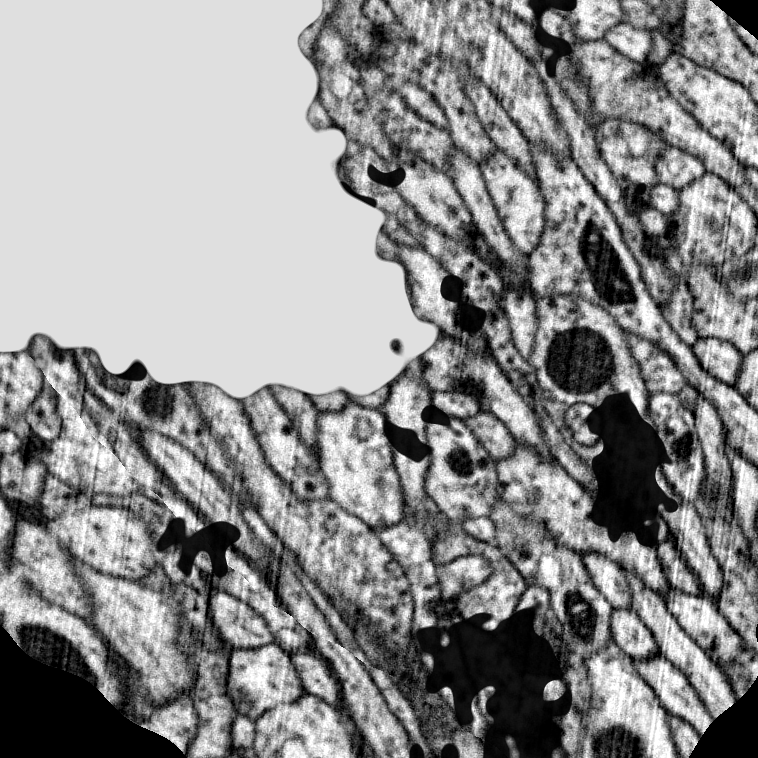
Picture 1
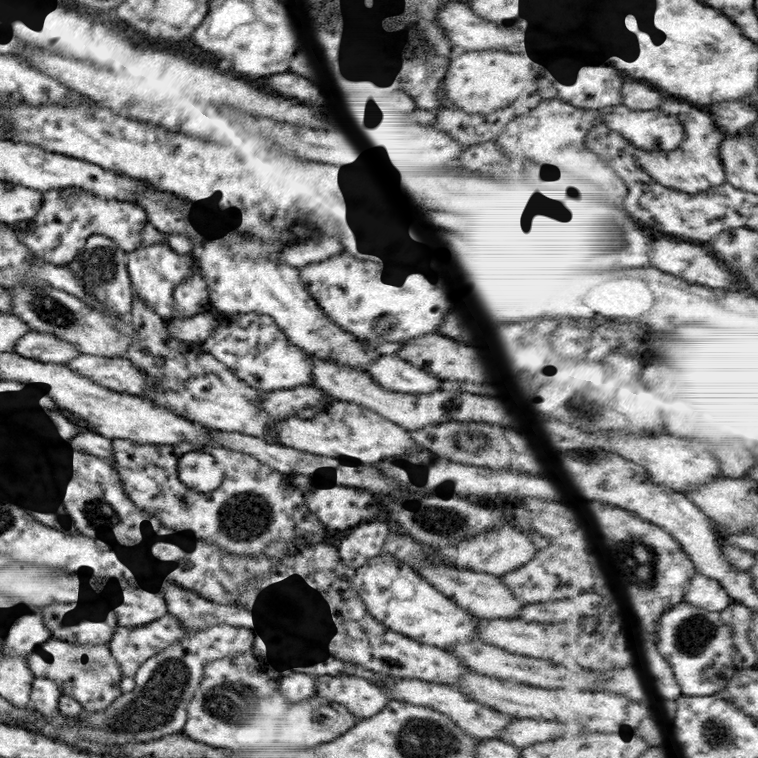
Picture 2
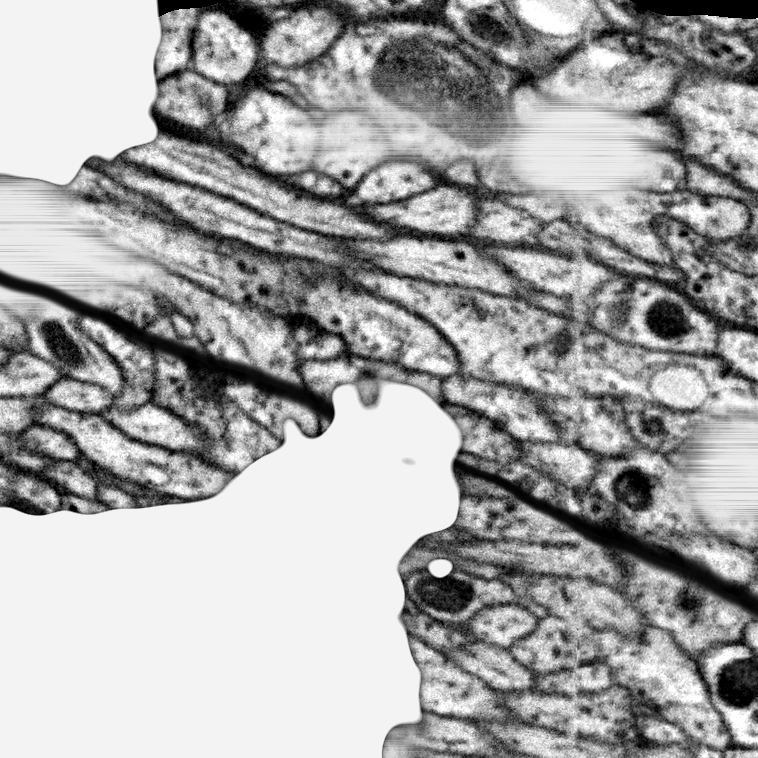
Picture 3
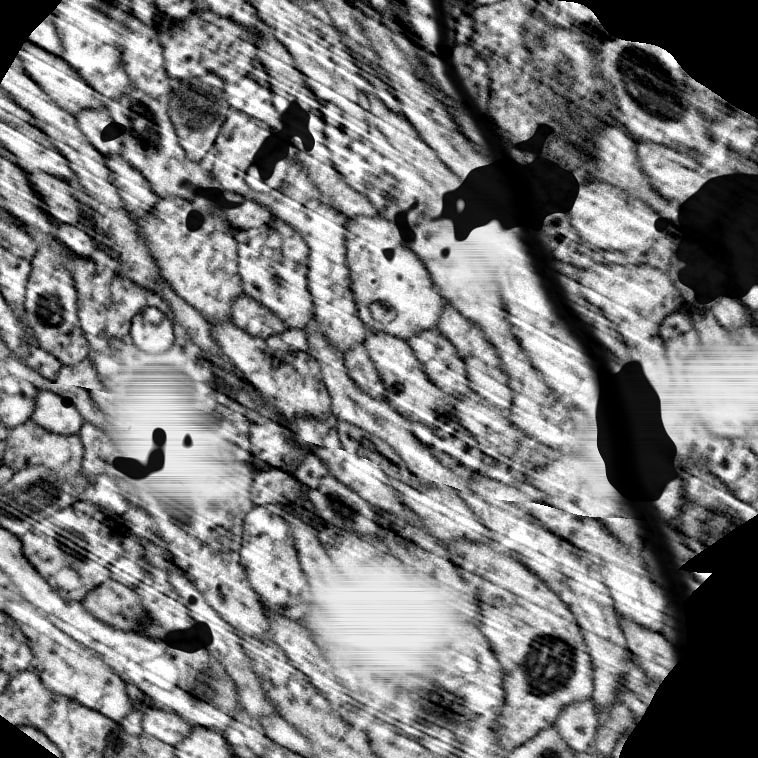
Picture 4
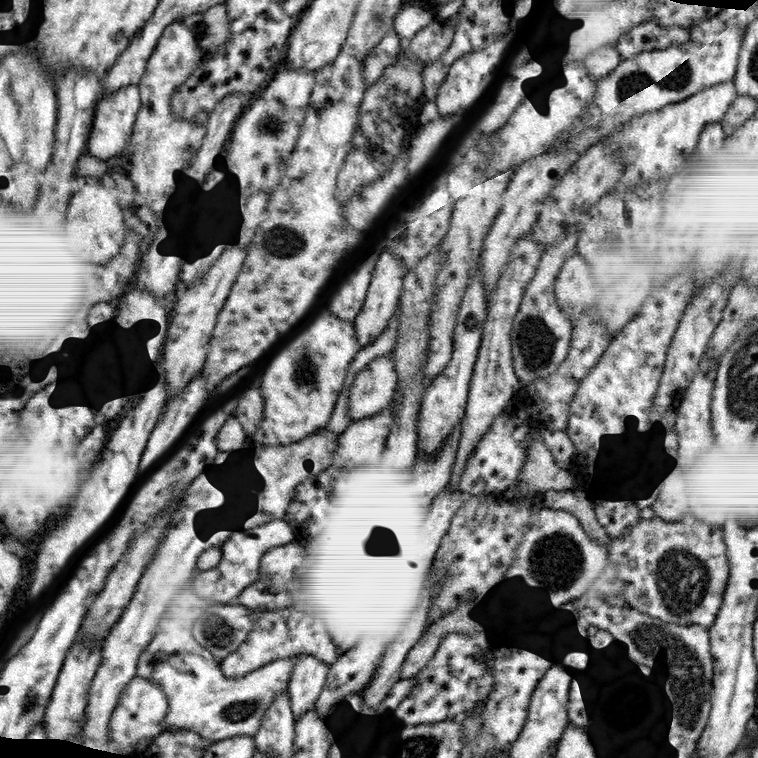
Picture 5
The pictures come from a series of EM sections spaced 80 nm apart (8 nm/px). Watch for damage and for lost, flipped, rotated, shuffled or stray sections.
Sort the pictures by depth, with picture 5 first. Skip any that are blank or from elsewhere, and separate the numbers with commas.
5, 3, 2, 4, 1

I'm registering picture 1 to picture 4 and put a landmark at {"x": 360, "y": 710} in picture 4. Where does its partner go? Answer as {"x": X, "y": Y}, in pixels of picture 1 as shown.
{"x": 437, "y": 42}

